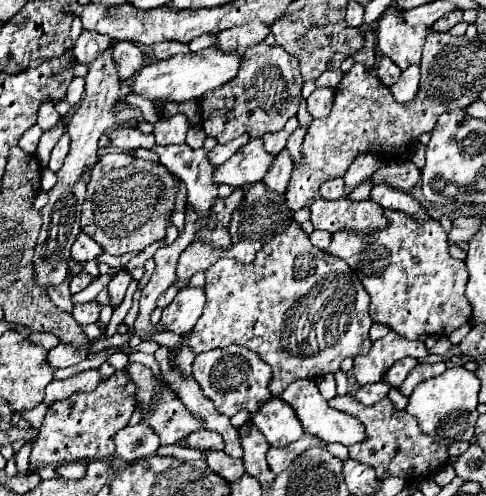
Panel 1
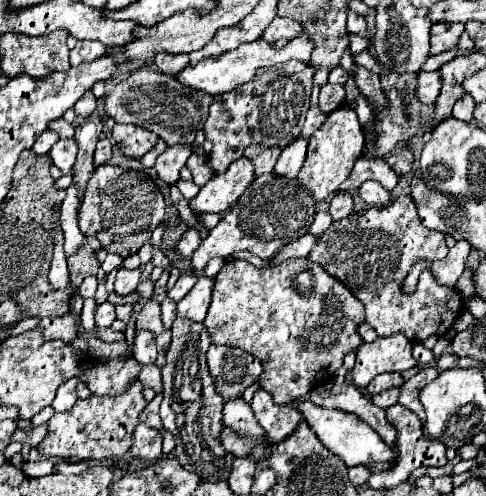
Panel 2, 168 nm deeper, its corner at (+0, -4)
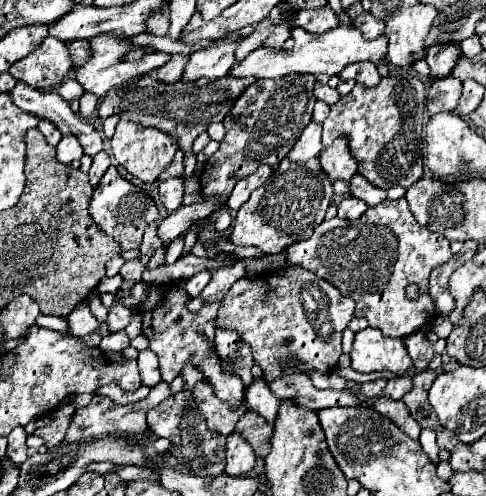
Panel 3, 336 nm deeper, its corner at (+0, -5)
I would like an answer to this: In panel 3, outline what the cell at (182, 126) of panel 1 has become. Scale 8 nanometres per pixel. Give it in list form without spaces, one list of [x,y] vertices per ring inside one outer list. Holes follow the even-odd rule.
[[[171,177],[171,179],[161,181],[159,195],[167,211],[175,211],[183,199],[183,177]]]

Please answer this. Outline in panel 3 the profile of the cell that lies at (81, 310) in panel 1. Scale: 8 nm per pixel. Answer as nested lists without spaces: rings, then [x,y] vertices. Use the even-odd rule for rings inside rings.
[[[113,303],[109,309],[109,317],[107,317],[107,327],[109,331],[121,331],[125,329],[125,325],[129,323],[129,315],[131,311],[127,307],[123,307],[121,303]]]

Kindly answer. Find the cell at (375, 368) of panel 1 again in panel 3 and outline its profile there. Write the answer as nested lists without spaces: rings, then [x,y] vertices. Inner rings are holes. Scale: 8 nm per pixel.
[[[367,327],[355,335],[351,367],[359,373],[393,371],[403,375],[413,365],[403,339],[383,337],[379,329]]]

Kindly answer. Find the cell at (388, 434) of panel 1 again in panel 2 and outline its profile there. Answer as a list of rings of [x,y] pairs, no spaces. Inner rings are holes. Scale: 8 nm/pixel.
[[[335,384],[331,390],[311,390],[311,394],[305,394],[305,398],[297,398],[295,402],[289,402],[289,406],[297,408],[299,402],[311,400],[313,404],[321,406],[321,408],[337,408],[343,412],[353,412],[357,414],[361,420],[365,420],[371,428],[377,430],[379,436],[383,436],[383,440],[389,444],[395,444],[397,440],[397,432],[395,428],[387,422],[385,418],[385,410],[377,408],[369,396],[365,396],[355,384]]]

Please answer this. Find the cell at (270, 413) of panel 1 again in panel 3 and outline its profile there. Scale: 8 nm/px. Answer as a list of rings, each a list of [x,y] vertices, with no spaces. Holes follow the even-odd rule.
[[[255,379],[253,385],[245,391],[245,403],[251,411],[261,415],[269,425],[275,425],[281,401],[275,399],[275,395],[267,387],[267,383],[263,383],[263,379]]]

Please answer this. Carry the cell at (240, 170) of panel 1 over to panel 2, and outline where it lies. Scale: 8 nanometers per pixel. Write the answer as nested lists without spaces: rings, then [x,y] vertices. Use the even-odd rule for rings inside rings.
[[[239,158],[231,164],[231,168],[225,174],[213,176],[199,194],[189,202],[189,208],[195,214],[223,214],[231,208],[233,202],[247,190],[247,186],[253,182],[253,164],[247,158]]]

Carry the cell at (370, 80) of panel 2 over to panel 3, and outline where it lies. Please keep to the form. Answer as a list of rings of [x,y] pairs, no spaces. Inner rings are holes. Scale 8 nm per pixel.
[[[361,61],[361,63],[351,63],[347,69],[343,69],[339,74],[341,80],[355,79],[361,85],[373,87],[381,81],[381,75],[377,73],[375,65],[371,61]]]

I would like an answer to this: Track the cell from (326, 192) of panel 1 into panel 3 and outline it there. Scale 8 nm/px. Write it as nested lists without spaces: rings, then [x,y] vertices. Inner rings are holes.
[[[345,197],[341,203],[339,203],[339,211],[337,211],[337,217],[341,219],[357,219],[359,215],[363,215],[363,211],[367,209],[367,203],[363,203],[361,199],[355,199],[355,197]]]

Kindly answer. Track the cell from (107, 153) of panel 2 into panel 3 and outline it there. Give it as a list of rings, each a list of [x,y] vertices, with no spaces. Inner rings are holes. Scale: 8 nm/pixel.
[[[107,151],[97,153],[97,155],[93,157],[91,171],[89,171],[89,181],[91,181],[91,185],[93,185],[93,187],[99,183],[99,179],[101,179],[101,177],[103,177],[103,173],[107,171],[107,167],[109,167],[109,155],[107,155]]]

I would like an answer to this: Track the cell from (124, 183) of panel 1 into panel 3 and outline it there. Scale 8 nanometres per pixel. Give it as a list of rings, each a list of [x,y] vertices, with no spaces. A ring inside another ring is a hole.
[[[111,165],[109,171],[101,177],[99,185],[95,187],[95,191],[91,195],[89,215],[93,217],[93,221],[99,225],[99,229],[105,235],[113,237],[121,245],[121,251],[131,251],[131,249],[139,249],[145,227],[149,223],[157,221],[159,211],[157,211],[153,199],[141,187],[137,187],[131,181],[123,179],[119,175],[119,171]]]

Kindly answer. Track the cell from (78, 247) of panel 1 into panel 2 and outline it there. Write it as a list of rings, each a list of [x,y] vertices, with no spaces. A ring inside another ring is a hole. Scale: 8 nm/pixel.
[[[99,250],[97,260],[101,262],[101,268],[105,270],[105,274],[121,268],[121,264],[123,264],[123,258],[119,254],[113,254],[113,252],[107,252],[107,250]]]

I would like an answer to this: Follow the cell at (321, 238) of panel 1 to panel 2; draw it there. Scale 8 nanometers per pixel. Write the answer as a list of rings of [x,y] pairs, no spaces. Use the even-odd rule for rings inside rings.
[[[305,234],[303,238],[297,238],[297,240],[293,240],[291,244],[285,244],[283,248],[279,248],[279,250],[271,256],[271,262],[269,262],[269,264],[285,262],[287,258],[307,256],[313,246],[315,246],[315,236],[313,236],[313,234]]]

